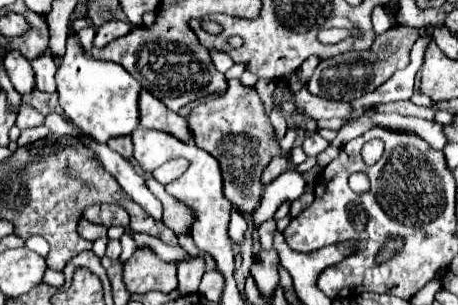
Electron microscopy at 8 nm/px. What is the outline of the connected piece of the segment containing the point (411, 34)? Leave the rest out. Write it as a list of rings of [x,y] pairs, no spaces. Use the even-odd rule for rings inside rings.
[[[400,25],[400,27],[394,27],[386,33],[382,33],[382,35],[376,35],[372,49],[366,53],[354,51],[354,53],[344,53],[334,59],[320,61],[320,65],[316,67],[314,75],[308,81],[308,91],[318,97],[332,99],[332,101],[358,99],[364,93],[370,93],[376,87],[380,87],[382,83],[386,83],[394,75],[394,71],[404,69],[408,65],[408,55],[410,55],[410,49],[416,39],[418,39],[416,29]],[[342,97],[350,97],[350,99],[342,99]]]

